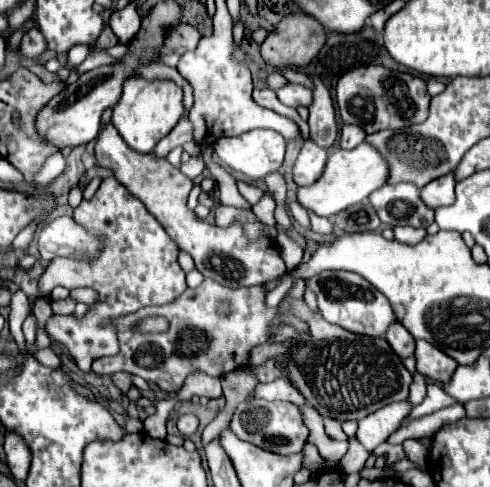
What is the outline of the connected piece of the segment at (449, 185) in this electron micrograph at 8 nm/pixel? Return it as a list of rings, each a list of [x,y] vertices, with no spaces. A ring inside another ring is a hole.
[[[447,174],[447,176],[441,176],[439,180],[433,180],[429,182],[423,190],[421,190],[421,200],[431,208],[431,210],[437,210],[441,206],[449,206],[455,198],[455,178],[453,174]]]

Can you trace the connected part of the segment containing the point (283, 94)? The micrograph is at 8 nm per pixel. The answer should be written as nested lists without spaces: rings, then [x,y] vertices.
[[[287,84],[277,90],[277,96],[283,104],[287,104],[291,108],[299,108],[299,106],[307,108],[313,102],[313,92],[301,84]]]

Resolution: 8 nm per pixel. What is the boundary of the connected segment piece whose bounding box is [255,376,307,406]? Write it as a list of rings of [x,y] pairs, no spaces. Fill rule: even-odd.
[[[281,376],[279,380],[273,380],[271,384],[257,384],[255,398],[263,398],[263,400],[287,400],[287,402],[293,402],[297,406],[307,404],[303,394],[285,376]]]

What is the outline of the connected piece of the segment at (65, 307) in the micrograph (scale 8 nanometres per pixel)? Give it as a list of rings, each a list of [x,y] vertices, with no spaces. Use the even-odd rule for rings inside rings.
[[[67,298],[67,300],[57,300],[57,302],[52,302],[51,307],[55,314],[69,315],[74,312],[75,304],[77,304],[77,302],[75,302],[73,298]]]

